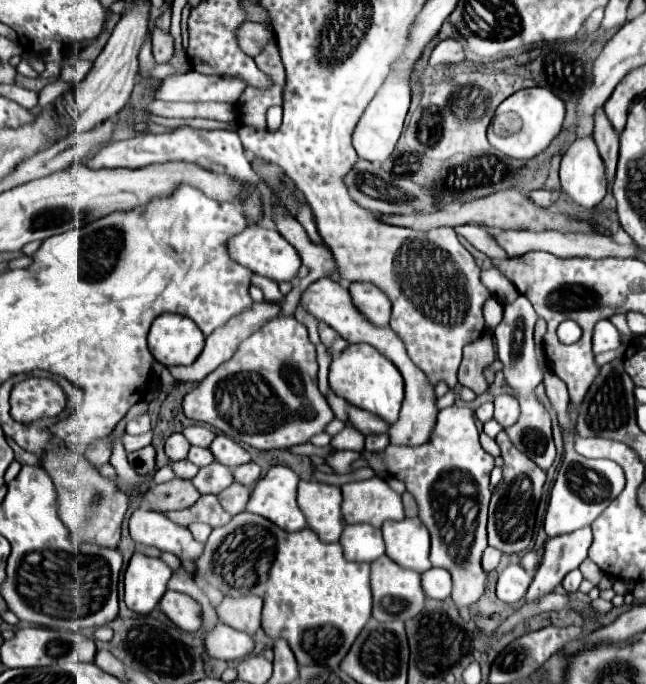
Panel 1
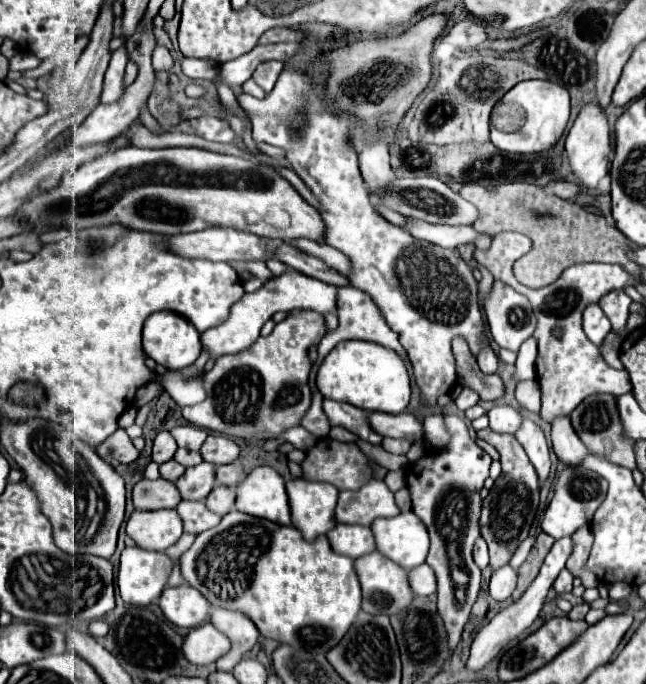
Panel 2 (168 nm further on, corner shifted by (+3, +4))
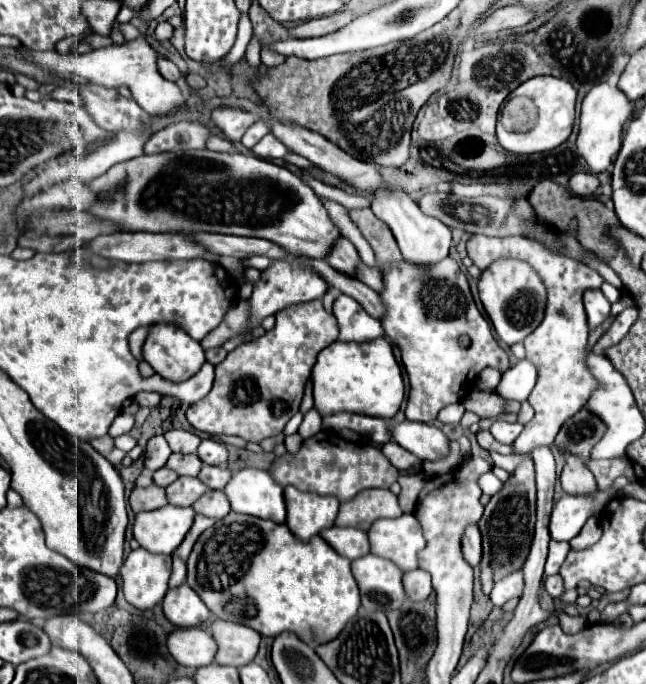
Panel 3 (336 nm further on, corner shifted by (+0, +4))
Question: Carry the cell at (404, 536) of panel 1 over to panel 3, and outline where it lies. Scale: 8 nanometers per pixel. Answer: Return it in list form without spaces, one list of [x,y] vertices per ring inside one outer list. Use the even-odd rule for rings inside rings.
[[[412,513],[372,523],[368,537],[370,551],[384,559],[392,559],[392,563],[396,563],[404,573],[418,567],[418,553],[426,545],[422,527]]]

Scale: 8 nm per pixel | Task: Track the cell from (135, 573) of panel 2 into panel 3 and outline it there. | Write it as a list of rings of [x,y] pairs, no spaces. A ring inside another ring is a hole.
[[[142,547],[130,551],[120,573],[126,601],[142,611],[152,609],[168,591],[170,571],[170,555],[154,555]]]

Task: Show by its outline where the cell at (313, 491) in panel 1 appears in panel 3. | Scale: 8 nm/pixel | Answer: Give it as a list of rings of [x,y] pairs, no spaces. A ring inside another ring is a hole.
[[[296,487],[284,489],[284,499],[288,503],[288,529],[302,541],[308,541],[320,529],[332,527],[338,513],[338,499],[330,495],[302,493]]]

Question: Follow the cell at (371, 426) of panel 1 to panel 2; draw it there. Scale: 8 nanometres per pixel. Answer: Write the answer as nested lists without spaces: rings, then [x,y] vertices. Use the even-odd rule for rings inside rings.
[[[373,411],[373,413],[369,413],[369,425],[375,433],[379,433],[383,437],[395,437],[395,439],[405,437],[409,441],[423,437],[423,425],[409,413],[389,415],[389,413]]]

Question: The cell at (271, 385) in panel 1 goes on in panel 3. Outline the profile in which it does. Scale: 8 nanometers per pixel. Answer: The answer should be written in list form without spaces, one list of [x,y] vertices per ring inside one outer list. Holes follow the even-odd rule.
[[[320,299],[286,307],[274,317],[274,329],[254,341],[238,345],[216,365],[212,391],[186,411],[192,427],[208,435],[238,435],[258,443],[266,437],[280,435],[290,417],[298,413],[316,355],[338,339],[338,323],[336,317],[322,307]]]

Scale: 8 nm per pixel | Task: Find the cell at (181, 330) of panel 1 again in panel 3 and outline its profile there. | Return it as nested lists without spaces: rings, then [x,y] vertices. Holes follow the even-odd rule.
[[[154,325],[142,345],[142,359],[168,381],[186,381],[206,361],[204,349],[188,333],[172,325]]]

